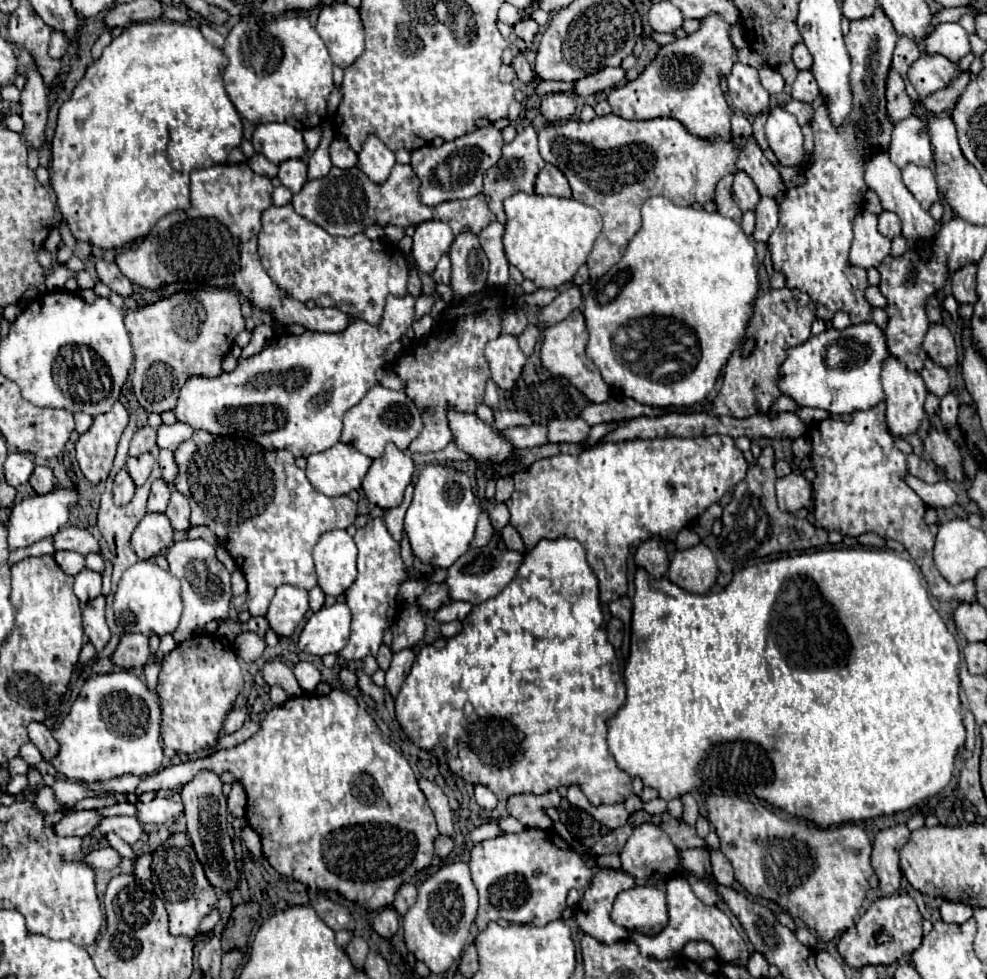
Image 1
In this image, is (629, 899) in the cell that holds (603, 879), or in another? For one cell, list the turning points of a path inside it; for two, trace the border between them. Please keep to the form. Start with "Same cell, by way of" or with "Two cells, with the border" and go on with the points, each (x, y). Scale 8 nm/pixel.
Two cells, with the border (629, 931), (618, 926), (610, 918), (610, 913), (616, 896), (624, 890), (635, 888), (638, 884)

